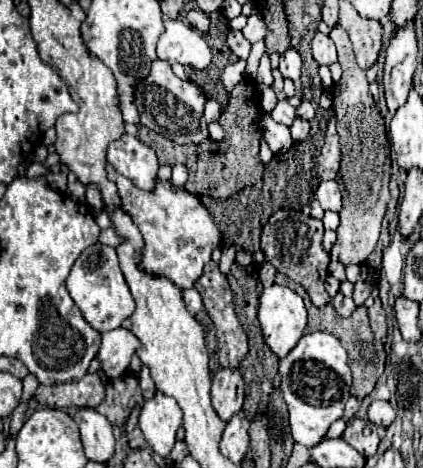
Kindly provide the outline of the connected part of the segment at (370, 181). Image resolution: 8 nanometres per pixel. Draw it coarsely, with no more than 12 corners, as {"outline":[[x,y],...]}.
{"outline":[[334,25],[342,145],[332,261],[364,265],[390,201],[390,143],[348,33]]}

